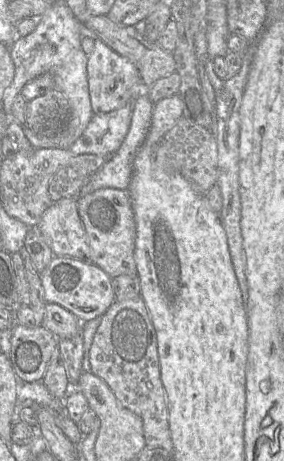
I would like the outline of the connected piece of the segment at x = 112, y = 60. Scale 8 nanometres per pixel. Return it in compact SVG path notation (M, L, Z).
M99 37L94 39L94 50L88 55L87 79L91 106L94 114L109 113L127 105L145 94L145 86L136 65L120 55Z

